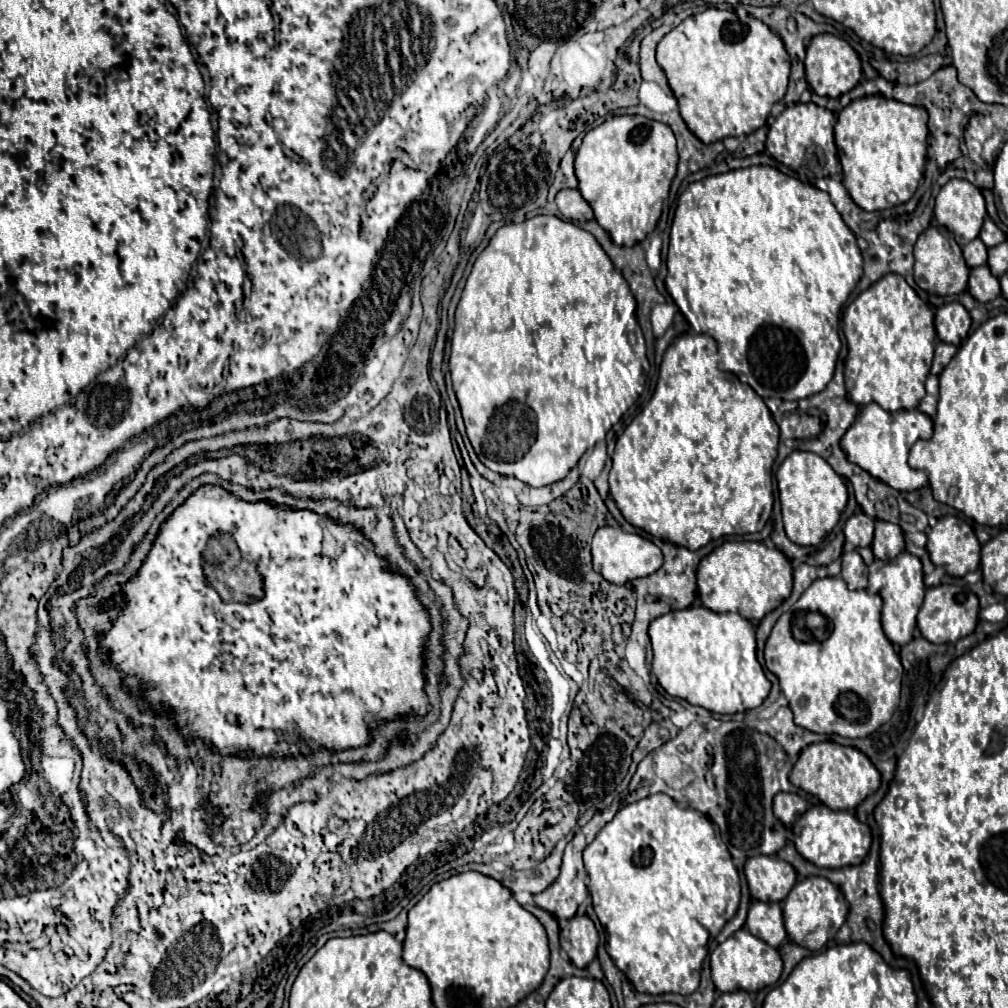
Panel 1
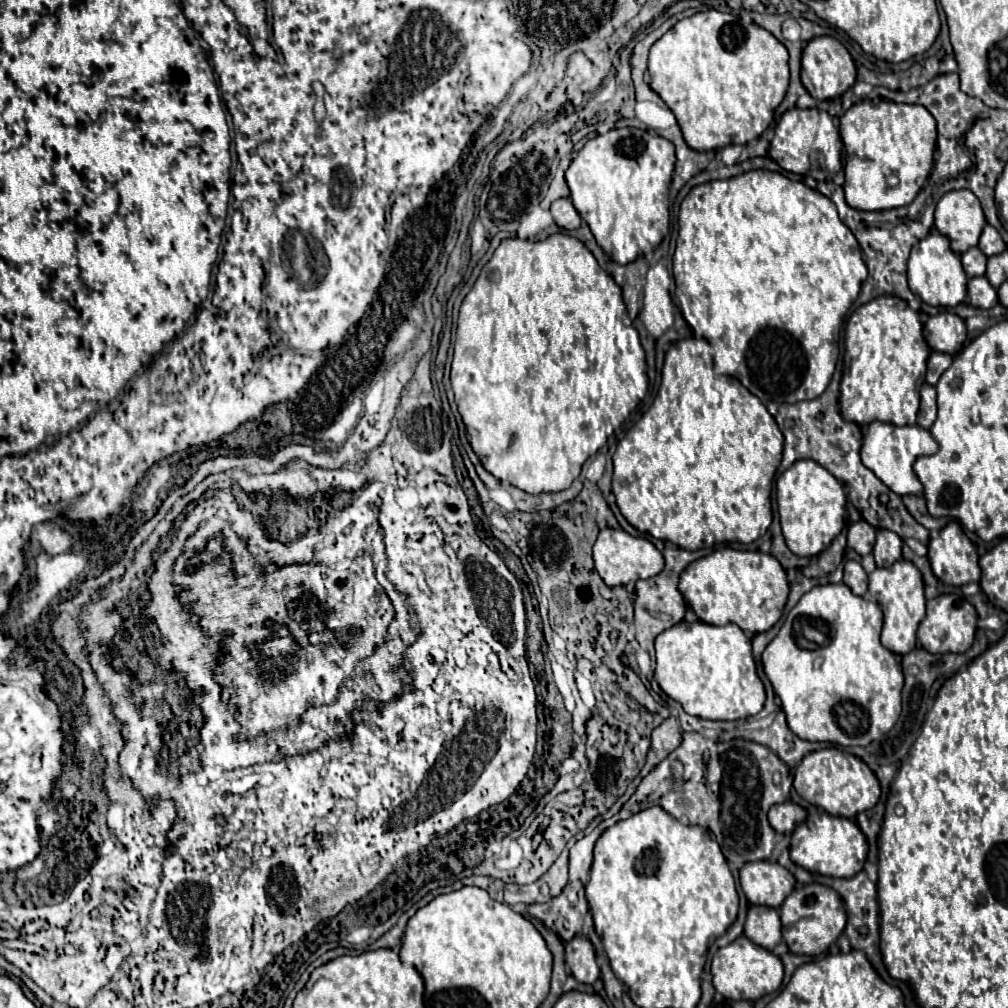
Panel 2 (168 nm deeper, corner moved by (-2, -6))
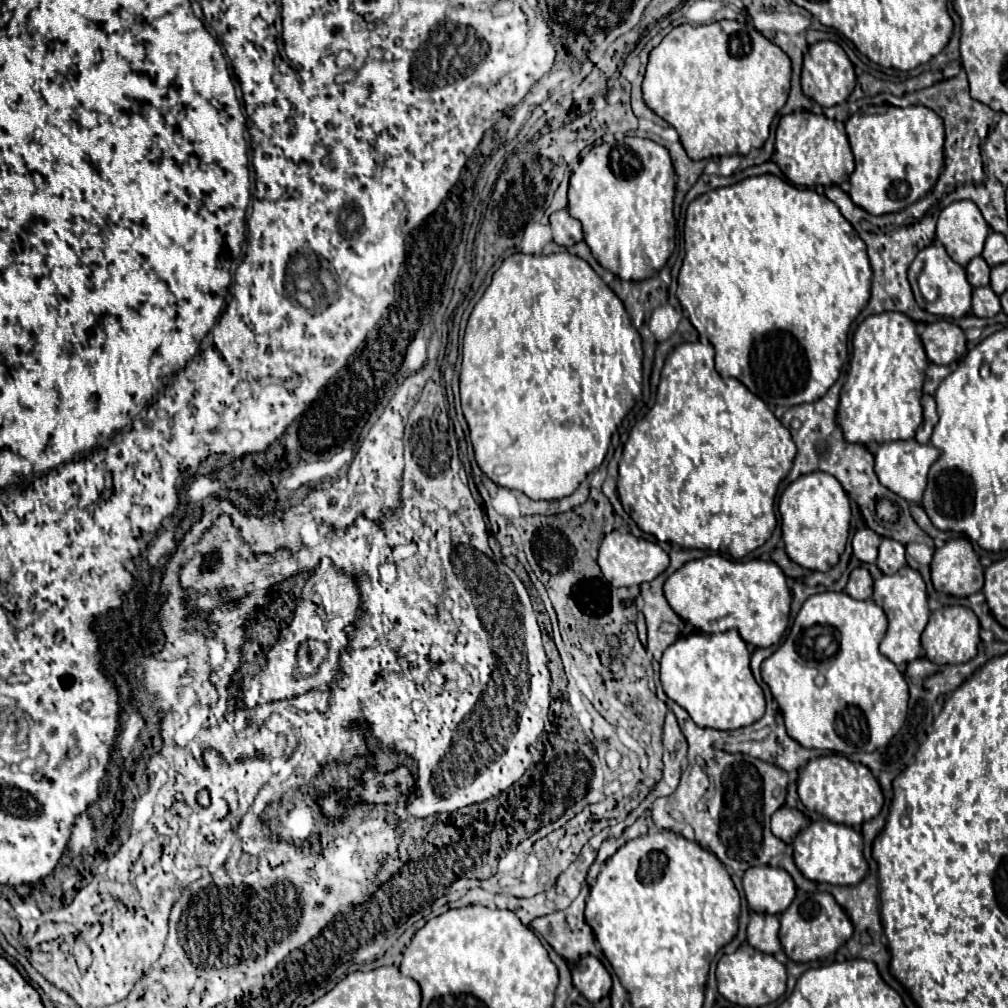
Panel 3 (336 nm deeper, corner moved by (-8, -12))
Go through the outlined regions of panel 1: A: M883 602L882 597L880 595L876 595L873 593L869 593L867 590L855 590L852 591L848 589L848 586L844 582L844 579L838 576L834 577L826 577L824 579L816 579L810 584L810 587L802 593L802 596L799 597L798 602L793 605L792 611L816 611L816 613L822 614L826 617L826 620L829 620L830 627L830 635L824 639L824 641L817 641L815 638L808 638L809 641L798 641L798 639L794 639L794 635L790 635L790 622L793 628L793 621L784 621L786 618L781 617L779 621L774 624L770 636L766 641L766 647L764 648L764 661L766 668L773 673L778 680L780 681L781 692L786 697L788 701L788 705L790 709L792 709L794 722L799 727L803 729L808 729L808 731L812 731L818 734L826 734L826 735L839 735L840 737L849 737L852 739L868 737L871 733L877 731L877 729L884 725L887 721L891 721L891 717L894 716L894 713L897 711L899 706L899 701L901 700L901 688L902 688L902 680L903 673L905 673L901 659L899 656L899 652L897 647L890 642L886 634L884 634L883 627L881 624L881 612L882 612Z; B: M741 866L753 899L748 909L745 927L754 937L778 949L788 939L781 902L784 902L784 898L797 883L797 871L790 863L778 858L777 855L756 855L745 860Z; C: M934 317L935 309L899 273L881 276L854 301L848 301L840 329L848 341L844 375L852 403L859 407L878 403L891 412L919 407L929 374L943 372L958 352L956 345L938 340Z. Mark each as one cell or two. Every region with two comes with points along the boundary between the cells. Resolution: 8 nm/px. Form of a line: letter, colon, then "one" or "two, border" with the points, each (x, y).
A: one
B: two, border (753, 900), (767, 901), (780, 902)
C: two, border (939, 341), (934, 348), (930, 366), (931, 373)

